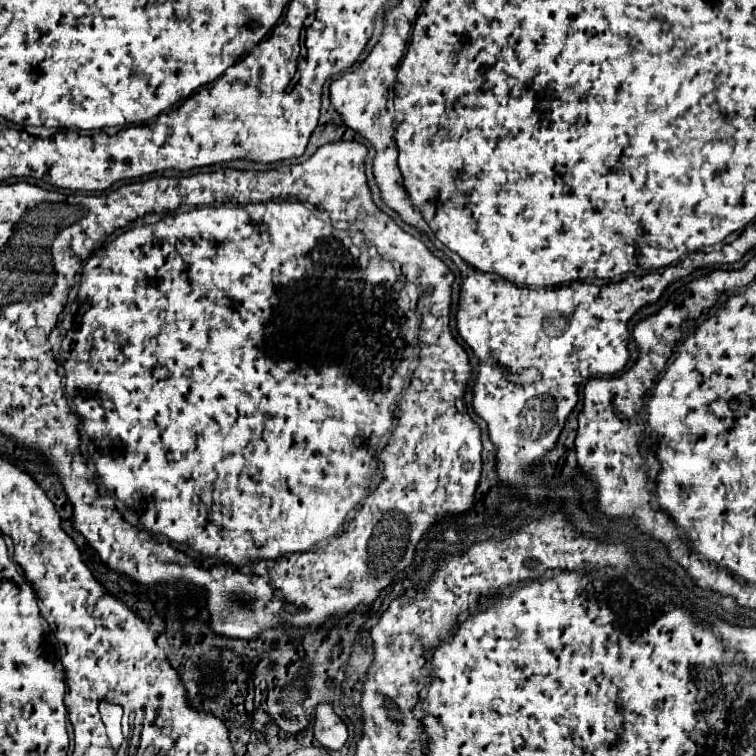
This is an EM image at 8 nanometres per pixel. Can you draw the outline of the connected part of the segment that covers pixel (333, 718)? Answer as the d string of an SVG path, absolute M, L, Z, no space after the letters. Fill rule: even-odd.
M331 705L317 707L317 719L313 727L315 739L325 749L341 749L347 741L347 725L335 715Z

